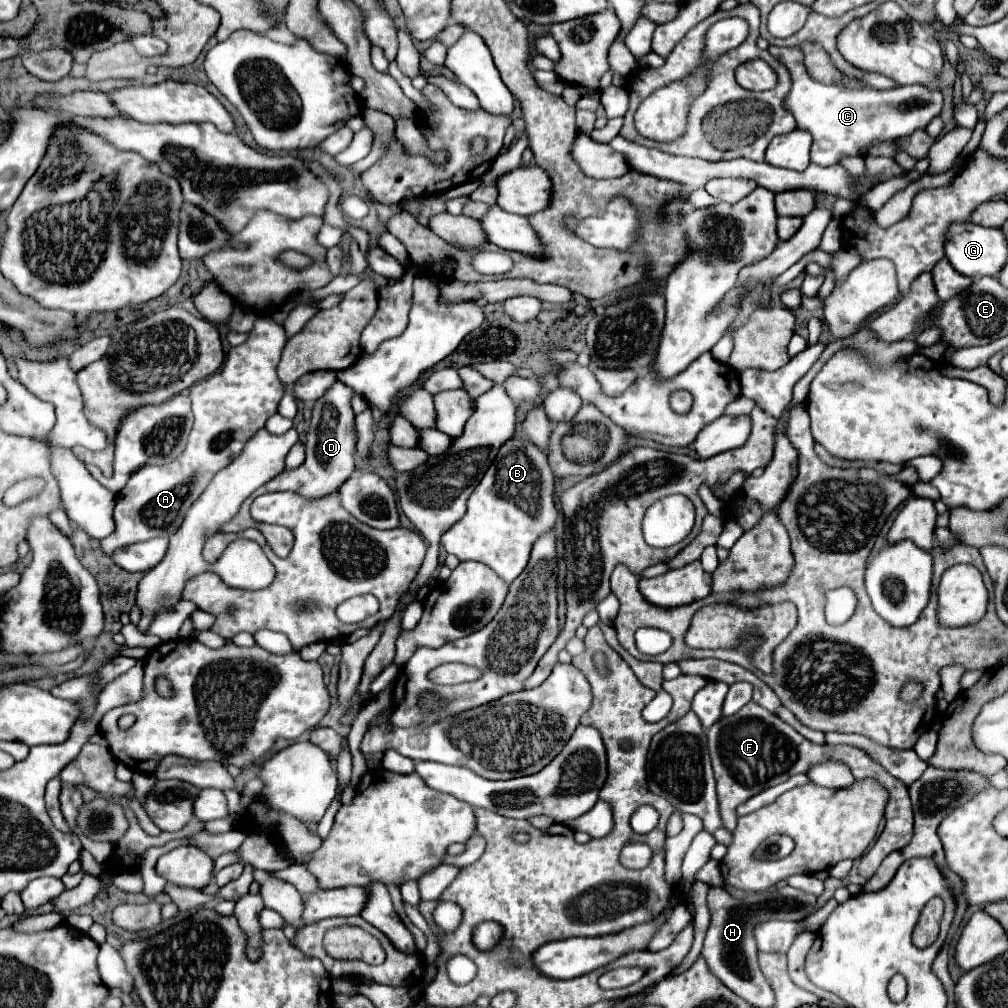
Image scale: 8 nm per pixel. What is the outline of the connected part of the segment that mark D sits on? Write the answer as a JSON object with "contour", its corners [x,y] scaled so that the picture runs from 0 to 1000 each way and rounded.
{"contour":[[[333,378],[312,402],[312,412],[308,418],[308,428],[304,434],[304,457],[296,463],[296,465],[284,465],[278,471],[274,471],[272,475],[268,475],[266,479],[262,479],[260,483],[256,483],[240,501],[238,507],[232,511],[232,515],[228,515],[226,519],[222,519],[218,523],[220,529],[238,529],[246,523],[256,523],[262,531],[266,541],[270,543],[270,547],[278,553],[284,553],[290,545],[290,537],[292,532],[285,524],[268,521],[262,519],[254,519],[248,513],[248,499],[254,493],[268,489],[268,487],[292,487],[304,495],[315,495],[317,491],[325,491],[329,487],[333,487],[337,483],[337,479],[341,479],[341,475],[345,475],[345,471],[349,471],[349,467],[353,465],[353,457],[351,457],[351,443],[353,443],[353,428],[351,428],[351,408],[347,404],[347,394],[351,392],[351,388]]]}

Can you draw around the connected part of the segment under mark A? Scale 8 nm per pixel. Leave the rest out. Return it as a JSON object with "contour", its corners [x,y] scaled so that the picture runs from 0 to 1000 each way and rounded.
{"contour":[[[256,313],[248,334],[226,348],[220,366],[188,384],[192,424],[187,434],[187,443],[171,459],[145,461],[129,473],[125,483],[115,491],[115,525],[105,535],[99,535],[99,547],[103,551],[111,553],[117,545],[137,537],[169,533],[179,523],[187,503],[198,493],[208,475],[238,451],[244,438],[274,410],[282,392],[282,382],[274,372],[282,342],[282,324],[272,320],[268,313]]]}

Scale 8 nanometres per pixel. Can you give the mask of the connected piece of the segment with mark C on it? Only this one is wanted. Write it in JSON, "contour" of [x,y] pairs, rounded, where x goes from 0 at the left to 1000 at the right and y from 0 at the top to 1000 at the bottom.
{"contour":[[[764,45],[762,51],[770,59],[778,61],[778,64],[786,70],[786,90],[782,92],[778,106],[782,106],[782,110],[790,116],[792,128],[804,130],[808,138],[804,160],[813,166],[831,162],[833,154],[857,156],[869,142],[905,134],[905,130],[917,128],[935,108],[935,96],[907,96],[903,84],[871,90],[865,86],[839,88],[833,84],[810,82],[802,74],[796,63],[796,51],[792,47],[782,49]]]}

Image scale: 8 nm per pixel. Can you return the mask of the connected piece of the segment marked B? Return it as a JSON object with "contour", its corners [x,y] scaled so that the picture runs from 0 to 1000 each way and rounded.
{"contour":[[[510,432],[496,443],[488,463],[484,463],[468,487],[462,511],[438,531],[438,543],[456,557],[476,557],[488,563],[498,576],[508,578],[524,561],[532,531],[546,527],[552,513],[550,471],[544,463],[542,449],[528,438]]]}

